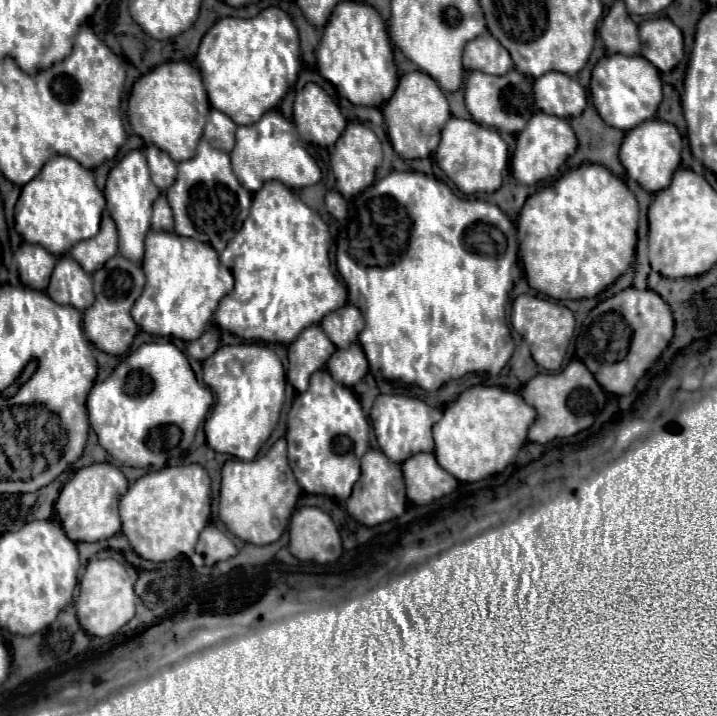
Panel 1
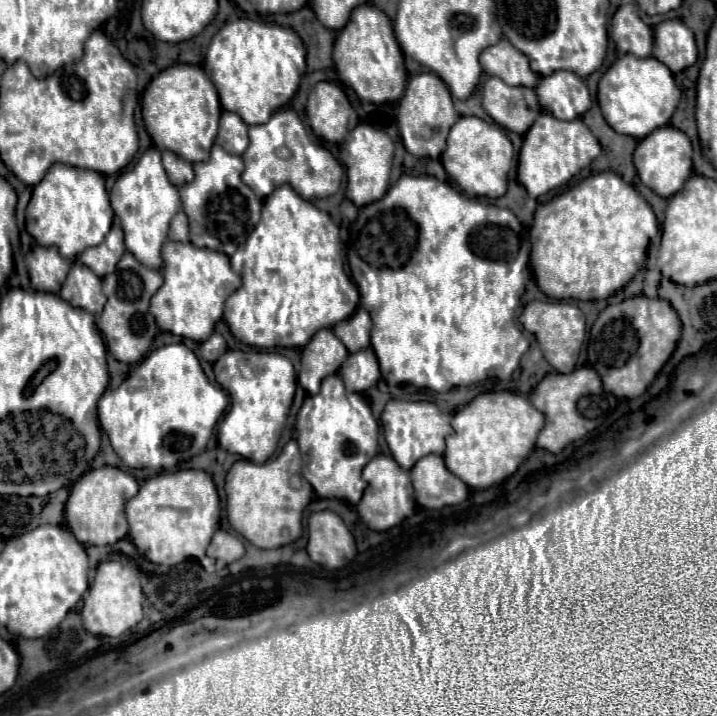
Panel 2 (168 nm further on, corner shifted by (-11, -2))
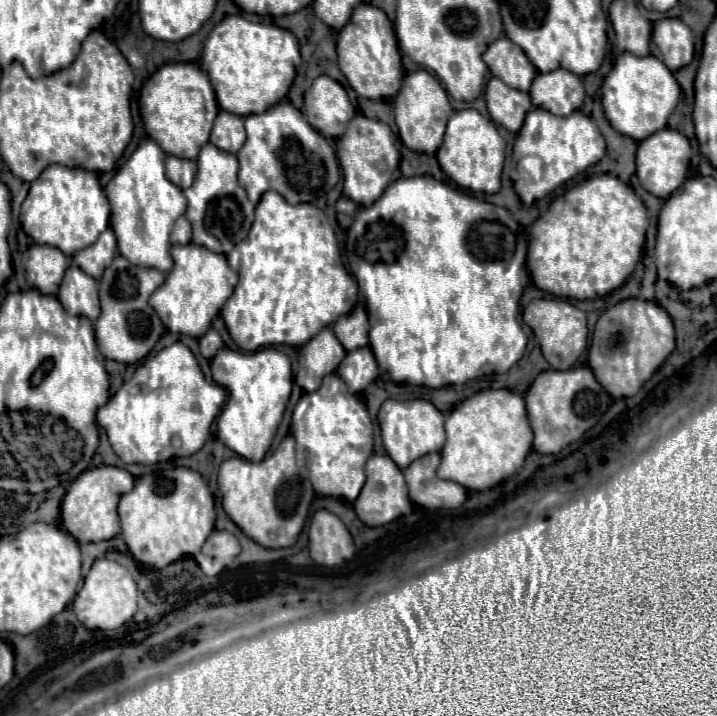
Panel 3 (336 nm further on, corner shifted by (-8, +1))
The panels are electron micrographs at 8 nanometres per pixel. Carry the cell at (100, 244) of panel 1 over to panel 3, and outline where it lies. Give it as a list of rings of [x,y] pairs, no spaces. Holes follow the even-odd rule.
[[[106,229],[96,243],[92,243],[90,247],[78,251],[72,259],[74,263],[88,275],[92,275],[94,279],[100,279],[100,275],[104,273],[104,269],[112,263],[116,255],[116,237],[112,229]]]

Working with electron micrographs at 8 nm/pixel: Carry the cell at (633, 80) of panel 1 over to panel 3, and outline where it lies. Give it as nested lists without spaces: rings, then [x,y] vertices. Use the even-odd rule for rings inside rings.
[[[632,53],[618,55],[600,91],[602,91],[604,115],[610,121],[610,125],[618,133],[632,137],[634,141],[642,141],[648,135],[664,129],[680,97],[680,85],[676,83],[672,73],[668,71],[668,67],[664,67],[660,59],[652,55],[636,57]]]

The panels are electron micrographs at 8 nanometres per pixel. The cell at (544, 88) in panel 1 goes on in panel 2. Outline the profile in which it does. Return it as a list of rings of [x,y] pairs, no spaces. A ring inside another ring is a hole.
[[[565,70],[541,78],[535,92],[543,112],[551,112],[555,118],[575,120],[583,116],[591,106],[591,96],[585,80]]]

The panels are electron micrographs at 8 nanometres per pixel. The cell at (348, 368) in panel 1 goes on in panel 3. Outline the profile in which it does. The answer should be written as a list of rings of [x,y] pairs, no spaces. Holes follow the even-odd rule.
[[[370,347],[350,351],[344,357],[344,363],[340,363],[338,375],[344,379],[350,393],[362,393],[376,377],[376,361]]]

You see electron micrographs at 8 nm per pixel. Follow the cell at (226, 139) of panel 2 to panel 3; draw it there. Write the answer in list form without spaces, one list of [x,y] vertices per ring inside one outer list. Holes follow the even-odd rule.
[[[220,111],[212,127],[210,143],[228,153],[236,153],[244,145],[244,119],[234,113]]]

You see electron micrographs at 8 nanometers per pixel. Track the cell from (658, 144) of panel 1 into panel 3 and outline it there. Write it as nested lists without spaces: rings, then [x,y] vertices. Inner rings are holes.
[[[672,129],[656,131],[656,135],[650,135],[648,139],[640,141],[638,151],[636,151],[636,175],[642,187],[660,199],[670,197],[686,179],[690,153],[692,149],[690,149],[686,135],[682,135],[680,131],[672,131]]]

